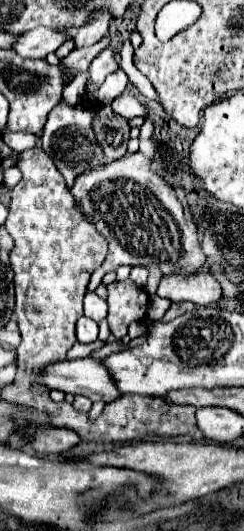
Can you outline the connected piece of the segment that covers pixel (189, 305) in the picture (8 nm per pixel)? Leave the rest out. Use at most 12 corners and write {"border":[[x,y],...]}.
{"border":[[177,302],[165,312],[161,322],[193,310],[193,302]]}

